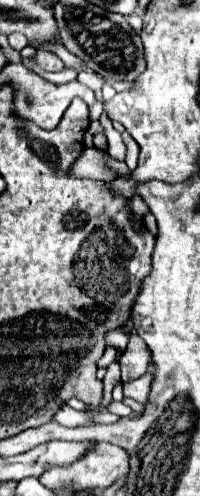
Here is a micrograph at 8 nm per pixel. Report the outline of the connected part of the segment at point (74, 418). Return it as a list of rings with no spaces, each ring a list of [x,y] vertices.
[[[63,404],[63,410],[59,410],[59,412],[53,416],[53,420],[59,422],[59,424],[63,424],[63,426],[83,426],[83,424],[91,424],[89,414],[77,412],[77,410],[69,408],[67,404]]]

